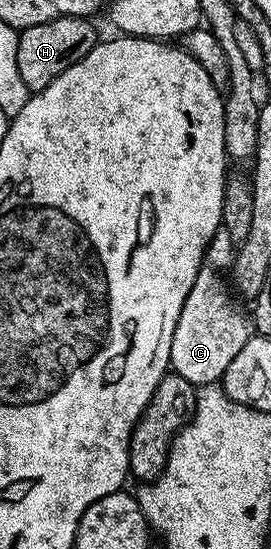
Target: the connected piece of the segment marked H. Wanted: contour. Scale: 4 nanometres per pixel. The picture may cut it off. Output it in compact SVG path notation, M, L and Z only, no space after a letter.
M59 16L47 22L39 22L39 26L20 29L17 38L17 61L19 62L19 78L29 88L30 93L42 92L71 66L75 66L99 42L97 28L92 19L83 16Z

